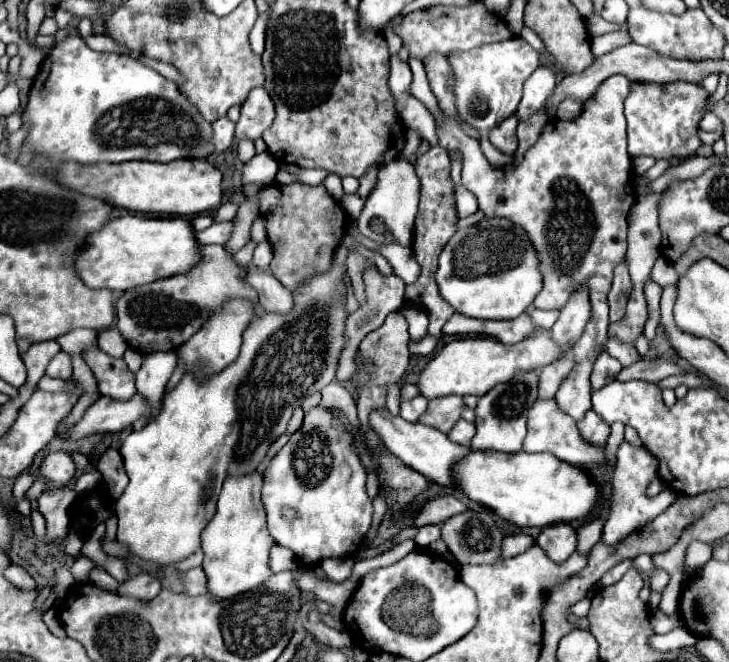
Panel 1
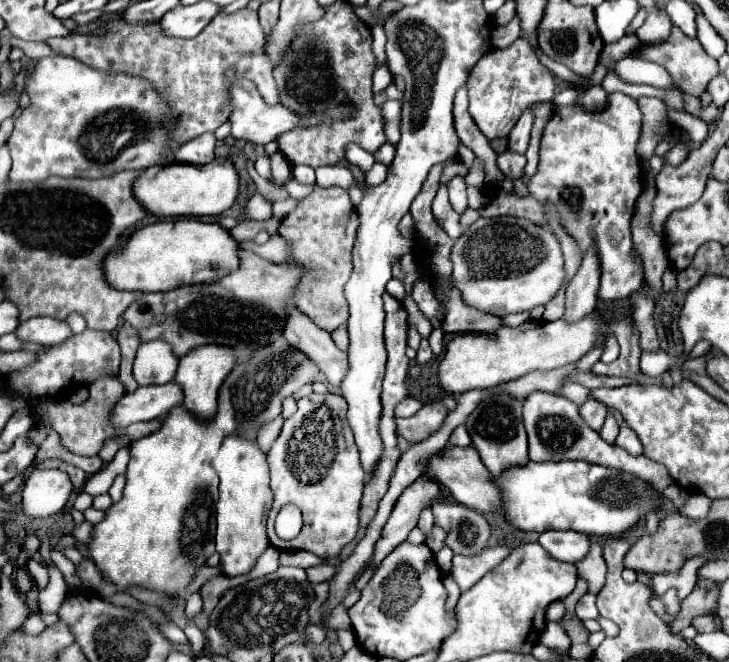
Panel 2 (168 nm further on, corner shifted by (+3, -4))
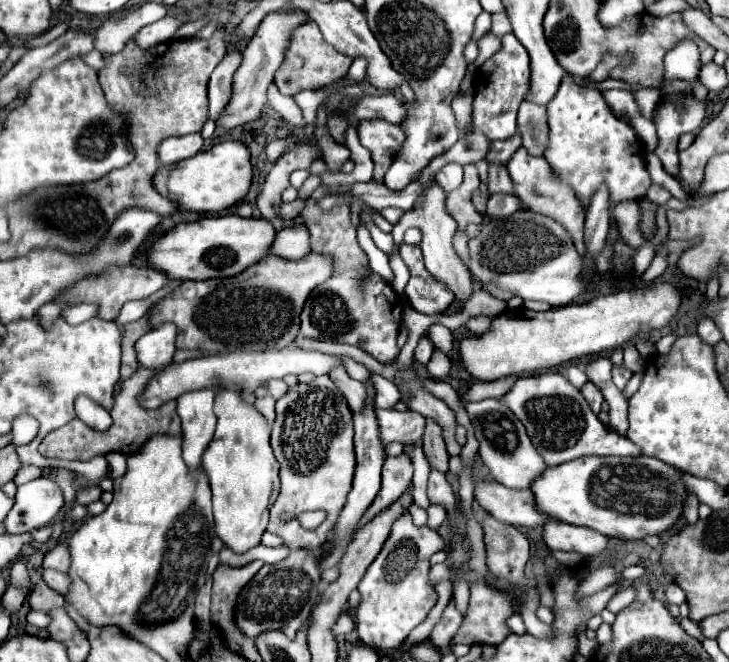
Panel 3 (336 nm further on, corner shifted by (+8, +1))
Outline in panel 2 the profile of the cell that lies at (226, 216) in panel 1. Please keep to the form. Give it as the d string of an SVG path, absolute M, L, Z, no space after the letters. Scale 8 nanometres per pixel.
M255 193L255 197L249 199L249 203L247 203L247 207L245 207L243 213L245 213L249 219L257 219L257 221L269 219L269 217L271 217L271 203L269 203L263 195Z

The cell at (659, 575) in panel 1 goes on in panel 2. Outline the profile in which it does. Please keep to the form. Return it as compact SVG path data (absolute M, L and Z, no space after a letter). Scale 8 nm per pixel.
M669 589L665 595L663 595L663 603L667 605L667 609L669 609L669 615L677 615L679 613L679 607L681 607L681 601L679 601L679 597L677 597L677 589Z

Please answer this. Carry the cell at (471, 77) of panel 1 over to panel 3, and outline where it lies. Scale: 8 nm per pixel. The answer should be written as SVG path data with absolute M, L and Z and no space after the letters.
M506 34L502 48L480 66L480 82L482 92L474 96L474 128L490 140L506 140L516 132L516 112L530 90L530 58L514 34Z

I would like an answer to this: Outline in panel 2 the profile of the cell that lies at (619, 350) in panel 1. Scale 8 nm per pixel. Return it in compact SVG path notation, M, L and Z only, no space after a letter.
M609 337L607 345L605 345L605 351L601 355L601 361L603 363L613 363L617 357L619 357L619 343L617 343L615 337Z

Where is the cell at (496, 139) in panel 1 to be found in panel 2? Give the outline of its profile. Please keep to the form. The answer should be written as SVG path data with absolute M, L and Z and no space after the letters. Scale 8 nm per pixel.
M503 151L503 153L499 153L499 157L497 157L499 169L505 173L505 177L509 177L509 179L513 179L513 181L523 177L525 163L527 163L525 155L511 153L511 151Z

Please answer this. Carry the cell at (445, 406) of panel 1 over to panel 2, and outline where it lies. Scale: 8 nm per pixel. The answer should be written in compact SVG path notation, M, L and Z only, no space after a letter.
M439 403L425 405L413 417L397 419L397 433L409 445L419 443L419 441L427 439L433 431L437 431L445 417L447 417L447 409L443 405L439 405Z

